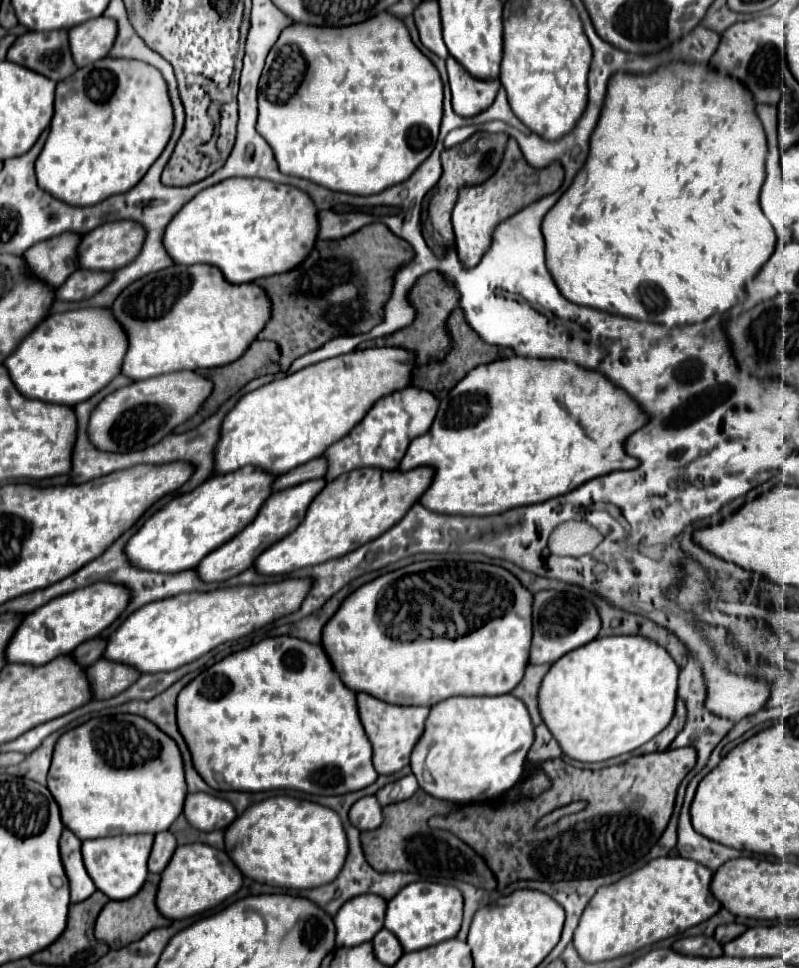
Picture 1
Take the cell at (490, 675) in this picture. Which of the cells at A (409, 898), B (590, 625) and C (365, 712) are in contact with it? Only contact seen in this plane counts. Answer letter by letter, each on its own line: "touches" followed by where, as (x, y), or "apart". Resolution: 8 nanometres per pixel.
A: apart
B: touches (532, 629)
C: touches (391, 703)

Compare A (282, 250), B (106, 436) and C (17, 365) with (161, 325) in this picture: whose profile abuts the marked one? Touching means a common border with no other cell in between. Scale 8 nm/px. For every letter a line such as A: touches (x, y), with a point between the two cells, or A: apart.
A: touches (218, 269)
B: touches (166, 373)
C: touches (125, 336)

